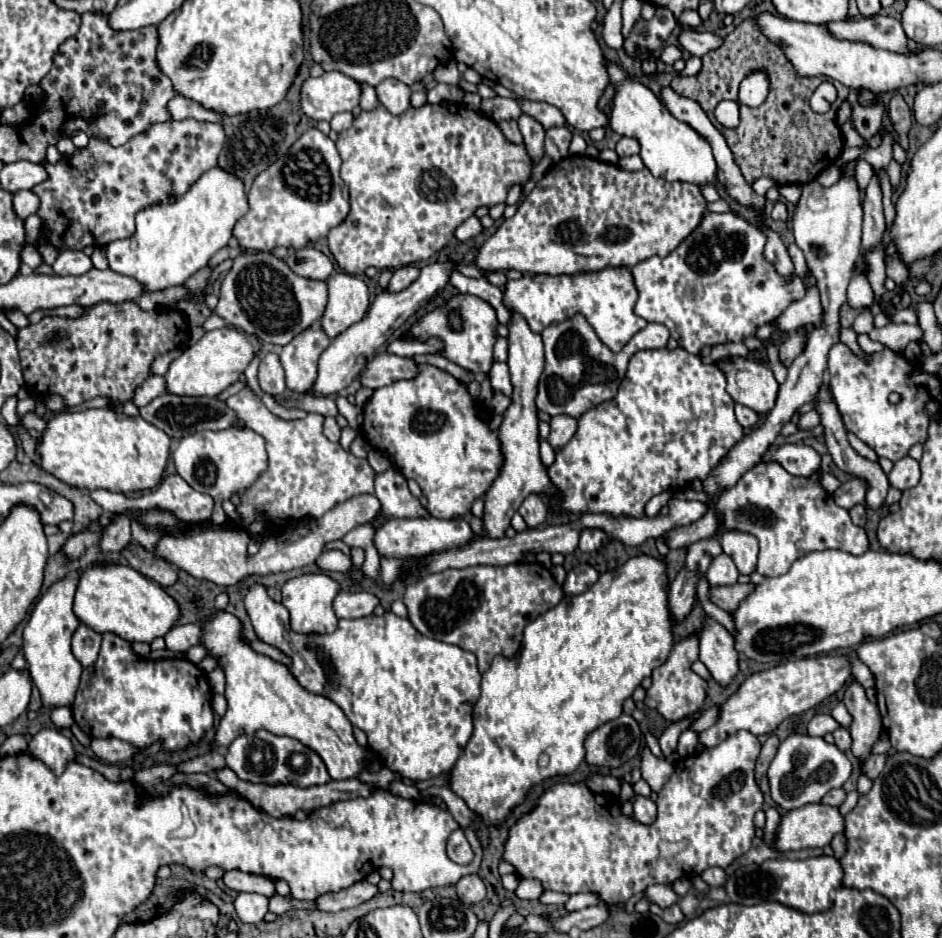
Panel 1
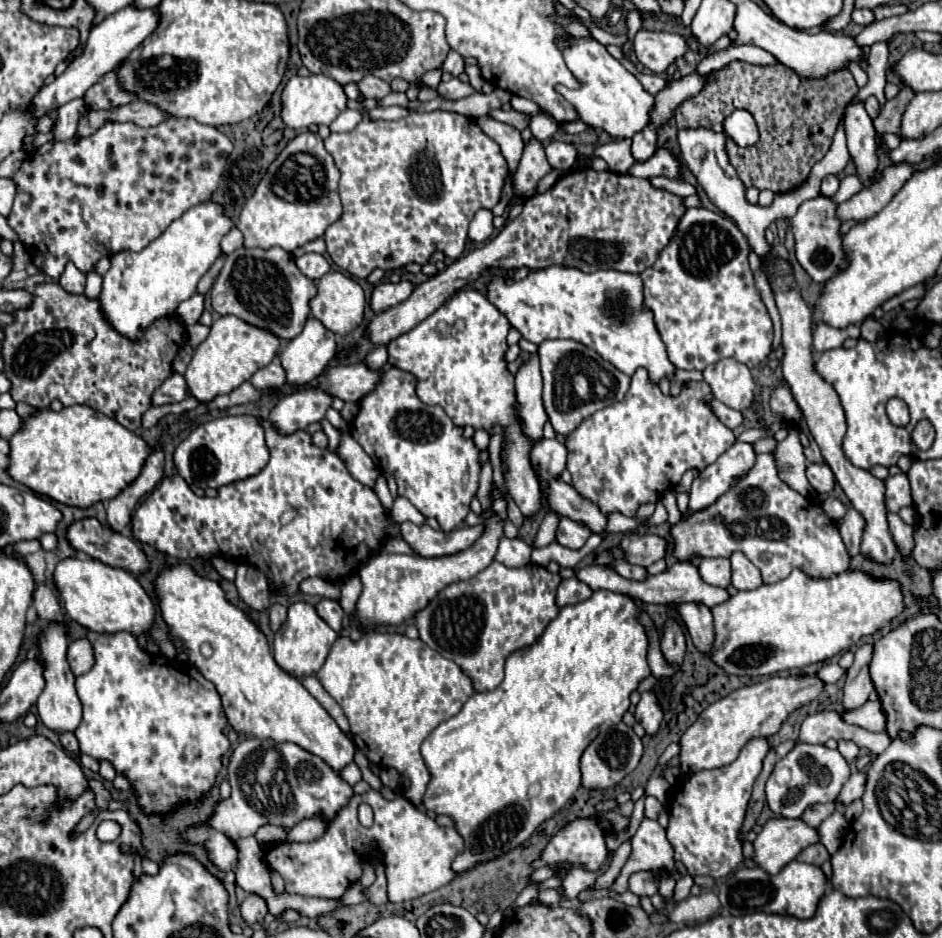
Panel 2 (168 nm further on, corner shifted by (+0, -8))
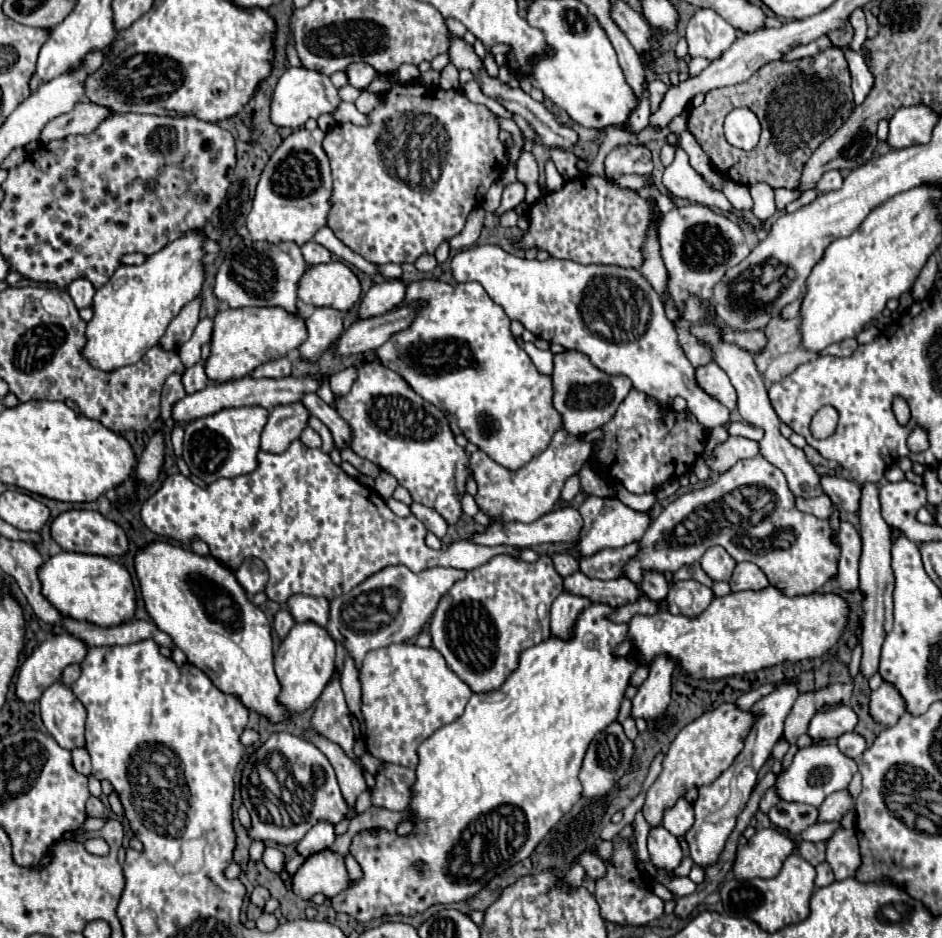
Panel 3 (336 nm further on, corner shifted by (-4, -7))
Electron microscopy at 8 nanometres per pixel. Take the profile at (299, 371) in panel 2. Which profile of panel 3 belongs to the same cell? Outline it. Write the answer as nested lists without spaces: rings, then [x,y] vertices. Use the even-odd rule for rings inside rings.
[[[330,306],[316,308],[314,314],[306,320],[306,328],[308,328],[308,338],[298,350],[302,358],[316,360],[316,356],[328,350],[332,342],[336,342],[336,338],[342,334],[344,330],[342,312]]]

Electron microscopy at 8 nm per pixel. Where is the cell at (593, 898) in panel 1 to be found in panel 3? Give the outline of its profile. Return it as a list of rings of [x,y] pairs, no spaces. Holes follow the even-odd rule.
[[[664,826],[650,830],[648,852],[650,852],[652,864],[658,868],[666,868],[666,870],[678,868],[682,858],[684,858],[684,852],[680,848],[678,838],[672,836]]]

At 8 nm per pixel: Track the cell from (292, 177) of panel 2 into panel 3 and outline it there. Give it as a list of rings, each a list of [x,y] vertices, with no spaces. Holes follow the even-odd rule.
[[[300,128],[292,132],[270,156],[258,180],[254,206],[246,220],[252,240],[266,240],[270,244],[296,242],[302,246],[312,240],[312,236],[326,224],[332,176],[328,156],[322,150],[322,138],[324,132],[320,128]]]

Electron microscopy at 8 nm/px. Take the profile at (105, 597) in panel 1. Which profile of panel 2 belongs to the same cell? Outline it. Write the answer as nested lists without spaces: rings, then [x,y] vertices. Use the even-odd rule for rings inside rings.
[[[64,559],[54,571],[56,587],[66,603],[68,617],[94,633],[118,633],[128,631],[134,637],[148,633],[154,627],[156,609],[148,593],[142,589],[138,579],[116,567],[108,567],[94,559]]]

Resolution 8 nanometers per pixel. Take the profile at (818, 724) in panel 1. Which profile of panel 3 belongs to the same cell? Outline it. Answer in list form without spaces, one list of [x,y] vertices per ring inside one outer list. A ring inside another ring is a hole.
[[[838,706],[832,710],[820,710],[808,728],[812,738],[840,738],[846,732],[852,732],[858,718],[848,706]]]

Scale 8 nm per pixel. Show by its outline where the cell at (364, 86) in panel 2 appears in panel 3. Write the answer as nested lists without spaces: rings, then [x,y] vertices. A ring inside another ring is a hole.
[[[354,62],[354,66],[346,68],[346,76],[354,88],[362,90],[376,78],[376,70],[372,66],[366,66],[366,62]]]

